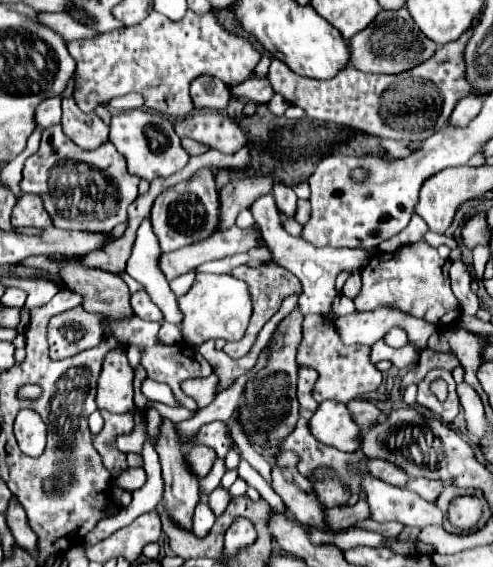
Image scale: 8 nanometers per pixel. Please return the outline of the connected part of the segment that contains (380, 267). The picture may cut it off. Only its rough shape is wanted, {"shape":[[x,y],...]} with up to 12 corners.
{"shape":[[422,241],[376,253],[352,301],[440,329],[460,319],[448,261]]}

